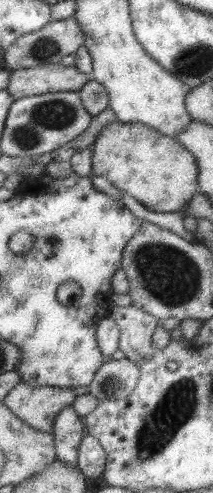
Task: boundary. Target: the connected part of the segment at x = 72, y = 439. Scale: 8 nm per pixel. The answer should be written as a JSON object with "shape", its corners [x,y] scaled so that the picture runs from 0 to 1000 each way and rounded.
{"shape":[[[329,822],[291,830],[249,856],[254,917],[282,937],[357,947],[380,888],[399,880],[394,858]]]}

